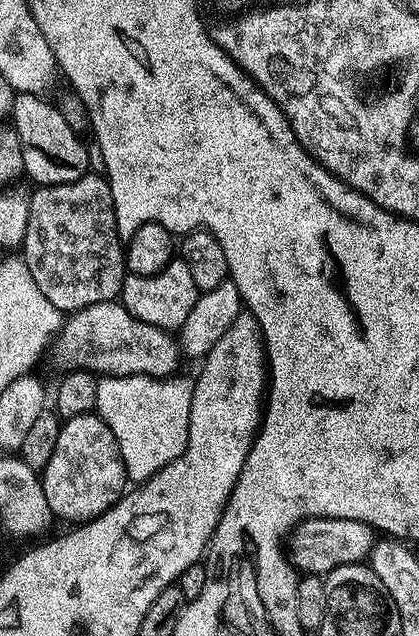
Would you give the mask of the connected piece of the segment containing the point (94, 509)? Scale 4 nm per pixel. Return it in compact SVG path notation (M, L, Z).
M98 413L73 417L60 426L53 457L49 457L49 465L45 465L41 478L45 501L49 501L52 516L56 520L68 519L71 525L86 523L103 515L123 498L129 487L117 441Z

